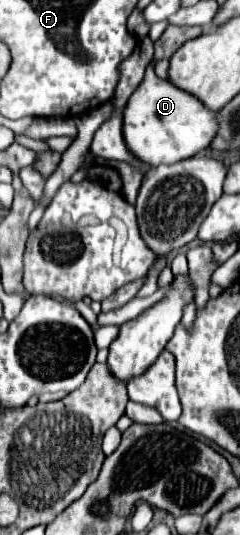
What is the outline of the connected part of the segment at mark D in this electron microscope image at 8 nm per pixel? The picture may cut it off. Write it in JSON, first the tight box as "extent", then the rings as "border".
{"extent":[124,66,220,164],"border":[[[148,66],[140,88],[130,96],[124,110],[124,140],[132,154],[146,164],[176,164],[210,148],[220,126],[218,114],[194,94],[174,86],[170,80],[158,78]]]}

